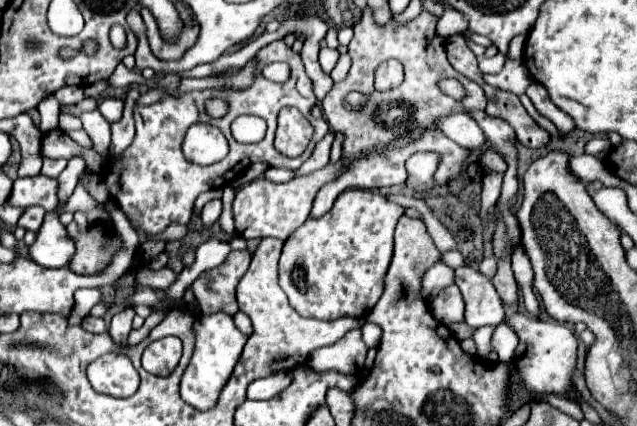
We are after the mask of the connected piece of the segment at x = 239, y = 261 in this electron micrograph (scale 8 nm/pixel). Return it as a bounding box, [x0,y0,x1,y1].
[192,250,250,316]

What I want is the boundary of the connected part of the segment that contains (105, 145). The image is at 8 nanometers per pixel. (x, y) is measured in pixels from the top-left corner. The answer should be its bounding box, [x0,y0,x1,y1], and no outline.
[80,110,111,157]

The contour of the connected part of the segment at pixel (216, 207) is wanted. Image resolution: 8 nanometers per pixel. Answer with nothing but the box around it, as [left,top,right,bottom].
[202,200,222,228]

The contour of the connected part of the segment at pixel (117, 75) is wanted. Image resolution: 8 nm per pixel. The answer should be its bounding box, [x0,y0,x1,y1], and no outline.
[108,64,142,88]

